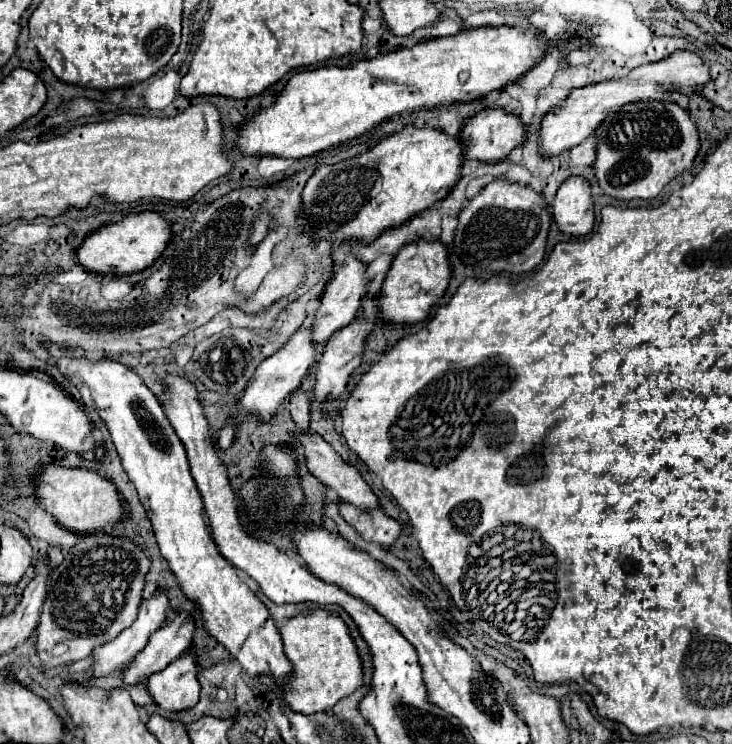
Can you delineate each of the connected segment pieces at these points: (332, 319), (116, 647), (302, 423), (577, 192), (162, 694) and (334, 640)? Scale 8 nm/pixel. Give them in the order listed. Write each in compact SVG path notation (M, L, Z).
M347 257L345 265L335 273L333 281L325 287L325 293L321 297L319 309L313 317L313 323L309 327L311 335L313 335L313 345L323 345L329 341L329 337L333 337L333 333L341 331L345 325L349 325L355 319L355 311L359 309L361 297L367 291L367 283L365 283L365 265L361 265L355 257Z
M157 589L149 599L143 599L135 623L125 629L115 641L99 645L93 651L93 675L109 675L115 667L123 667L133 661L133 657L147 645L153 631L157 631L167 619L169 597L165 589Z
M301 391L301 393L293 393L291 397L289 397L289 401L291 401L291 405L289 405L289 409L291 409L291 417L293 417L293 421L295 421L295 427L297 429L301 429L303 433L309 433L309 399L307 399L307 393L305 391Z
M569 177L551 203L553 221L559 231L571 237L587 235L593 229L593 199L589 183L581 177Z
M195 653L183 655L165 667L161 673L149 677L147 687L161 709L183 711L191 709L199 701L199 673L201 665Z
M323 609L301 611L279 629L285 655L293 663L293 677L285 685L285 703L303 715L329 711L339 699L363 687L363 663L349 627L337 613Z

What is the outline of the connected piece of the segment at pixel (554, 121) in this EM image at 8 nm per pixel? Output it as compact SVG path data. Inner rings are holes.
M675 51L675 53L671 53L663 61L637 67L633 73L629 73L623 79L601 81L601 83L595 83L595 85L573 89L567 95L567 99L565 99L565 103L561 107L555 107L553 111L549 111L543 117L539 139L537 139L539 153L543 157L553 157L553 155L563 153L565 149L571 149L571 147L579 145L581 141L585 141L593 133L593 129L609 113L615 113L625 103L661 99L657 95L659 89L663 89L663 91L675 91L675 89L689 91L689 89L695 89L695 87L703 85L705 81L709 81L709 69L703 65L703 61L695 53L691 53L691 51Z

